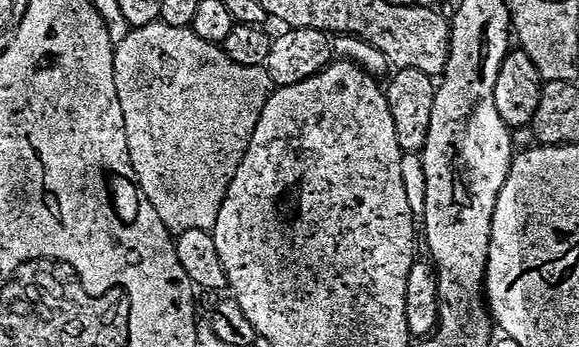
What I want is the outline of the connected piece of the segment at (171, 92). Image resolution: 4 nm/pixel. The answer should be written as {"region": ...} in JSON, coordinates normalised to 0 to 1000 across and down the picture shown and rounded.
{"region":[[[264,61],[254,72],[235,72],[206,130],[197,133],[197,225],[200,228],[200,285],[207,285],[207,320],[214,331],[214,389],[221,401],[221,447],[228,470],[228,493],[235,493],[235,522],[242,550],[256,562],[256,585],[269,597],[269,620],[287,646],[288,660],[316,671],[326,660],[368,663],[373,620],[380,620],[380,585],[387,585],[387,562],[394,550],[394,527],[401,527],[401,504],[408,504],[408,481],[415,481],[415,458],[421,458],[421,435],[428,435],[428,401],[435,401],[435,378],[442,366],[442,343],[449,343],[449,320],[466,282],[470,236],[458,193],[415,193],[415,182],[401,182],[394,159],[387,159],[382,130],[368,130],[328,81],[290,78],[282,61]]]}

